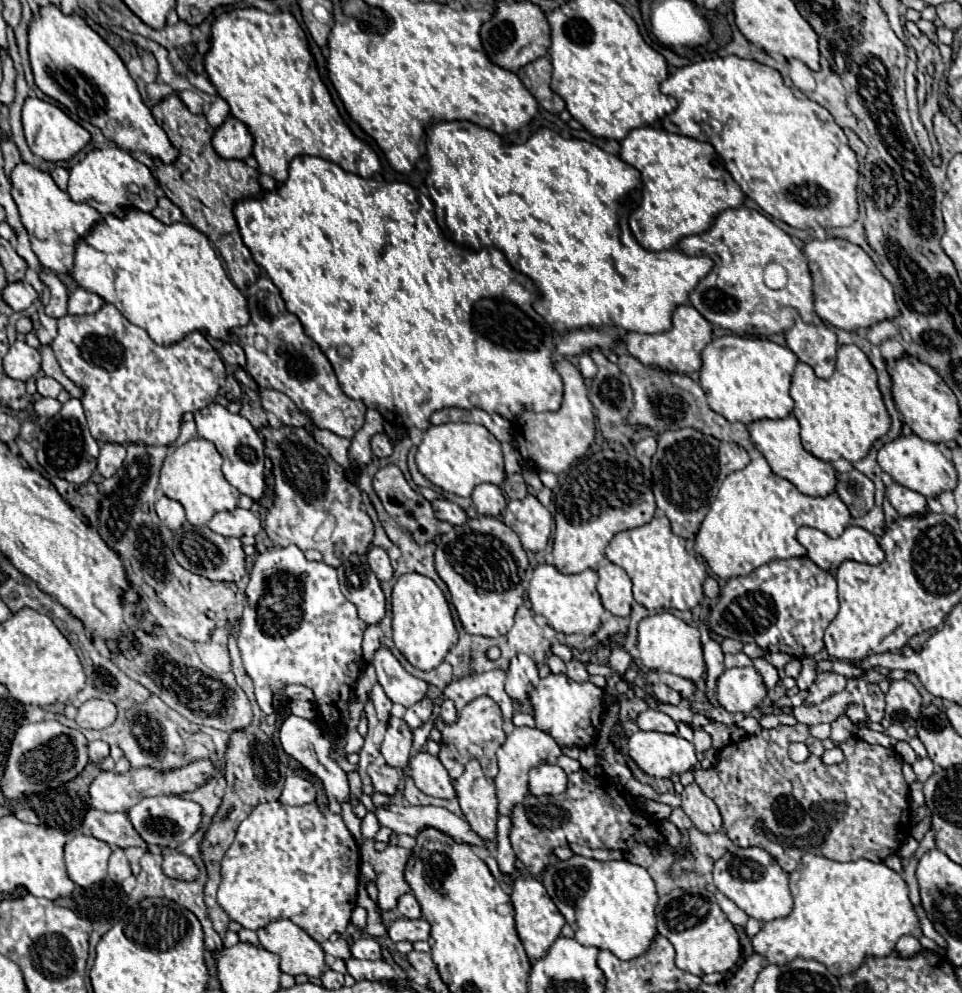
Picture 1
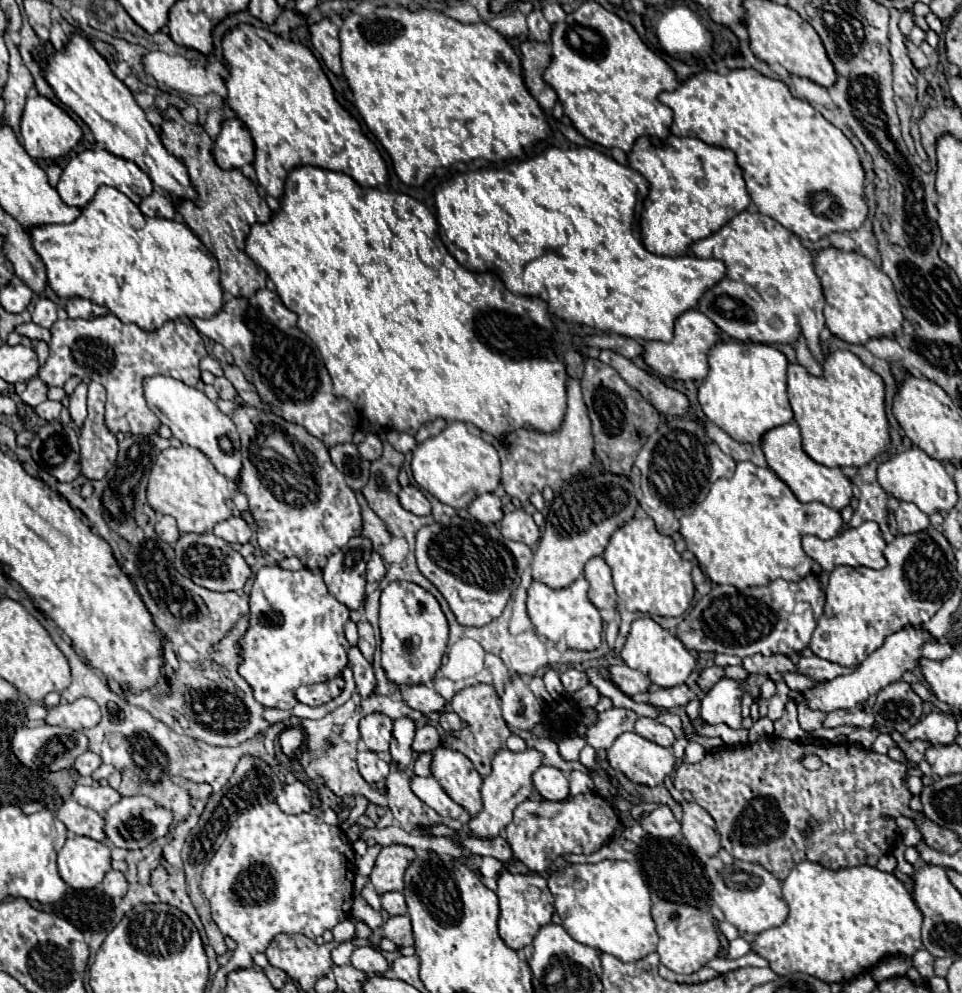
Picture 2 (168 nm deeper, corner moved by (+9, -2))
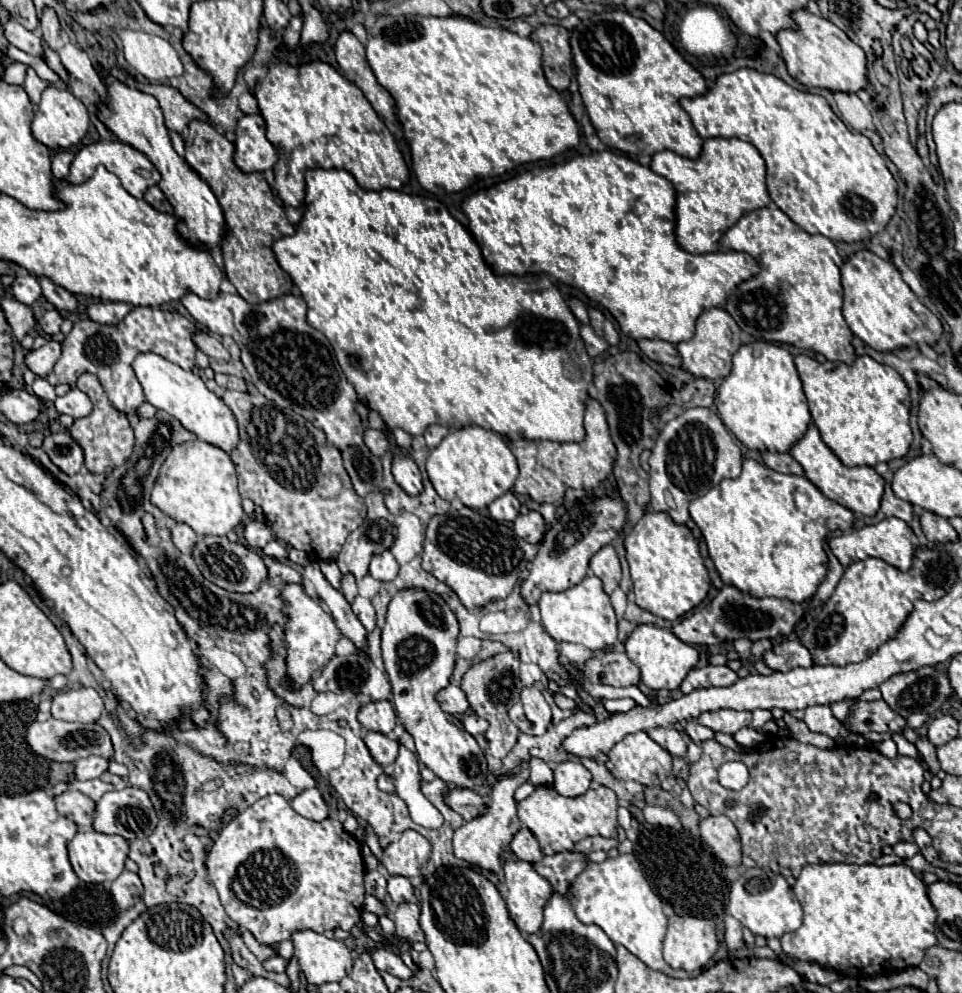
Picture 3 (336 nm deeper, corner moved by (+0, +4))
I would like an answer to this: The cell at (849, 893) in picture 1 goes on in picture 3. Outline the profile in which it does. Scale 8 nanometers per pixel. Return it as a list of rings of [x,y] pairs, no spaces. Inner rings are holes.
[[[818,863],[804,865],[796,879],[794,893],[804,909],[802,927],[794,933],[780,937],[782,951],[800,961],[818,963],[826,969],[850,977],[872,977],[880,973],[894,973],[902,967],[920,965],[924,951],[936,945],[934,923],[936,909],[932,907],[926,885],[904,863],[900,865],[844,865],[844,863]]]

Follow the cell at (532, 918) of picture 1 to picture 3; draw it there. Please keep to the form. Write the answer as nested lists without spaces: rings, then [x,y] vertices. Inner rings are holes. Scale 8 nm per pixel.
[[[506,861],[506,907],[510,919],[522,933],[538,933],[542,927],[542,911],[550,901],[554,887],[550,881],[534,871],[526,861]]]

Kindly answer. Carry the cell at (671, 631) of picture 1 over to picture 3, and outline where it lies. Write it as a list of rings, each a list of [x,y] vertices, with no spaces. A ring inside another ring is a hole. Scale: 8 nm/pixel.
[[[638,625],[626,641],[626,655],[640,667],[642,683],[656,691],[678,689],[678,685],[686,679],[688,671],[694,669],[698,663],[698,651],[692,645],[680,641],[672,631],[660,629],[656,625]]]

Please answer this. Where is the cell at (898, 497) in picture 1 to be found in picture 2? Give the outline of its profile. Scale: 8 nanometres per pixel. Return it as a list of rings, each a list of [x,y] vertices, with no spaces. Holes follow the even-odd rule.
[[[899,501],[899,509],[895,511],[895,519],[899,525],[899,533],[903,533],[903,535],[925,531],[931,525],[929,517],[917,505],[905,503],[905,501]]]

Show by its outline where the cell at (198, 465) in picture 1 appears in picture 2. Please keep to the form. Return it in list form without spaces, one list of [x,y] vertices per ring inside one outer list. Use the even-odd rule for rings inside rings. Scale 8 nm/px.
[[[189,445],[169,447],[161,451],[149,475],[149,505],[163,515],[171,515],[177,521],[181,533],[211,533],[217,523],[231,517],[231,511],[235,507],[231,497],[231,483],[213,467],[213,463],[199,449]]]

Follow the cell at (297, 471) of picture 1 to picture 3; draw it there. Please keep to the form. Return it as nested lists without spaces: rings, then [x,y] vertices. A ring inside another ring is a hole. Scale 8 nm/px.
[[[228,389],[222,393],[222,401],[236,415],[240,429],[240,445],[238,449],[234,449],[234,453],[230,453],[238,473],[240,495],[262,507],[276,539],[292,545],[294,549],[306,551],[316,561],[336,559],[350,529],[358,529],[366,521],[366,503],[358,493],[354,493],[350,477],[342,465],[340,451],[332,443],[328,443],[322,429],[314,427],[294,411],[278,409],[274,401],[268,401],[262,395],[238,393]]]

